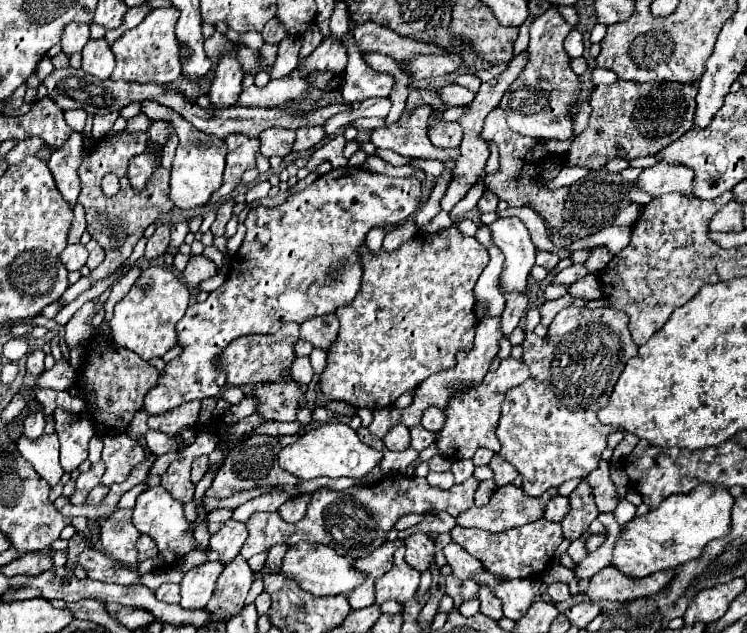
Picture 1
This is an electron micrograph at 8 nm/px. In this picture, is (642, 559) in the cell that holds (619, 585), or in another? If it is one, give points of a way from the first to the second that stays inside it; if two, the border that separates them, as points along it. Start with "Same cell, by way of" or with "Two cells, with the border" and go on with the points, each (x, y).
Two cells, with the border (610, 565), (627, 578), (635, 580), (652, 576), (654, 573), (669, 570), (676, 571)

